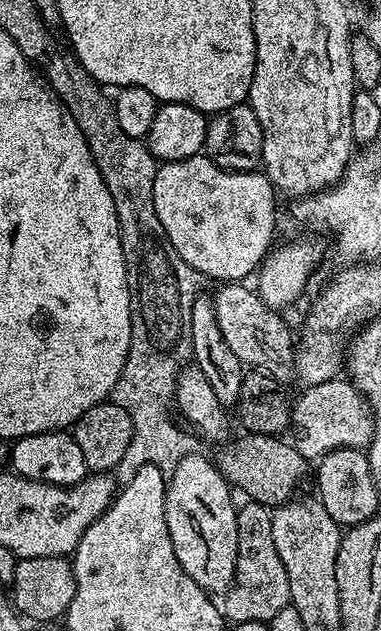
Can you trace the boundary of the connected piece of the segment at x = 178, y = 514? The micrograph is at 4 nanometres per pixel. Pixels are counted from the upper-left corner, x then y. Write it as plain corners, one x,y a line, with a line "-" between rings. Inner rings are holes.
201,452
184,456
180,464
172,467
166,484
164,500
164,520
168,520
168,536
172,536
172,548
176,552
176,560
180,560
180,568
200,584
200,588
211,596
225,595
226,589
234,582
236,572
236,544
238,543
238,511
232,487
217,465
210,462

